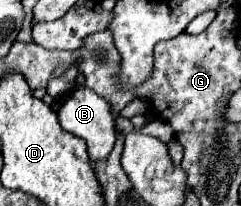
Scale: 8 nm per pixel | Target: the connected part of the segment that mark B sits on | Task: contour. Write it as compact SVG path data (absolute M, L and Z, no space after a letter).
M75 81L69 83L67 99L59 107L57 117L59 117L59 123L65 131L85 139L91 161L99 161L103 157L109 157L109 153L113 149L113 143L115 143L115 137L117 137L115 125L113 125L113 115L111 115L111 105L103 97L95 95L93 89L89 89L85 85L77 85Z

